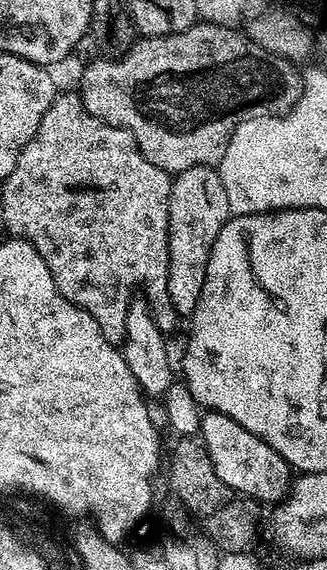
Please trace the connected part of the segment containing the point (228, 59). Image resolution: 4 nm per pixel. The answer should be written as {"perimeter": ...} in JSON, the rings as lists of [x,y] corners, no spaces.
{"perimeter":[[[198,22],[175,34],[138,39],[124,56],[100,58],[86,66],[81,76],[80,98],[87,111],[104,124],[110,124],[112,128],[126,128],[135,138],[147,162],[170,174],[191,170],[191,162],[165,162],[171,160],[169,138],[175,136],[177,128],[193,128],[201,118],[209,118],[209,110],[215,114],[219,112],[221,116],[227,114],[240,124],[257,116],[276,116],[279,112],[277,92],[289,94],[289,70],[298,68],[296,63],[269,53],[236,30],[233,26]]]}

